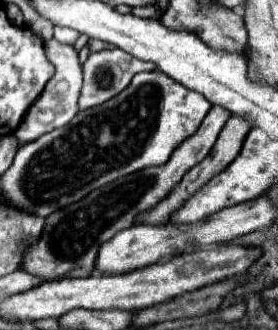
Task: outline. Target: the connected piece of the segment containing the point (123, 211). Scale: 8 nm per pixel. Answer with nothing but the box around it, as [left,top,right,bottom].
[19,105,231,281]

